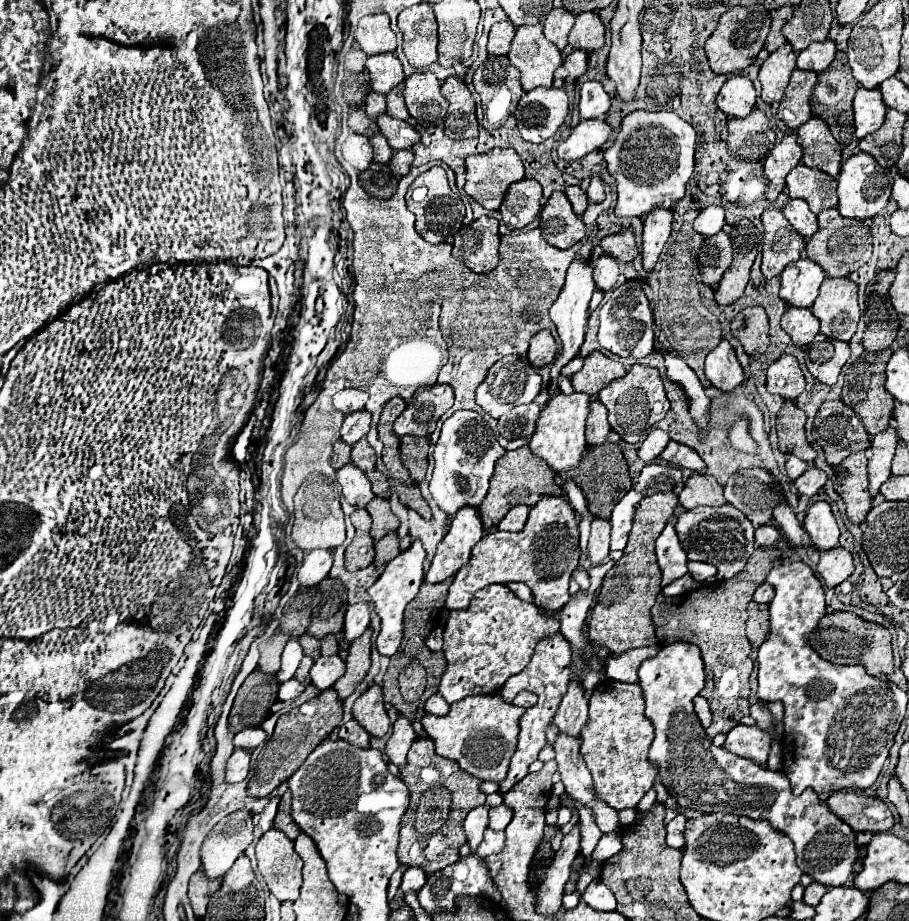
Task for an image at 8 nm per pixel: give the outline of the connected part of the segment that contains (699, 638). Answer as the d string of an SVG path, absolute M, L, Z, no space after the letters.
M756 548L746 564L746 568L736 574L736 578L714 582L698 592L692 592L694 598L664 598L658 596L652 618L656 626L658 644L666 646L672 642L690 642L696 644L702 652L704 672L706 672L706 686L702 688L700 696L710 702L712 708L712 726L706 728L706 734L714 738L720 732L730 732L742 716L748 714L750 702L750 674L752 674L752 658L750 658L750 642L744 632L748 612L746 604L752 600L754 590L766 580L774 562L780 560L780 550L760 550Z

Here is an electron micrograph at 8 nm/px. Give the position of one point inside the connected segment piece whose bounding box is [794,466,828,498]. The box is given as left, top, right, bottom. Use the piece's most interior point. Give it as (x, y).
(814, 479)

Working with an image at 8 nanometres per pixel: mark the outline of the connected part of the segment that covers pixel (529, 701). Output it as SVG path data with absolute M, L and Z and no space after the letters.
M522 690L522 692L518 692L516 694L516 698L512 700L512 704L514 706L522 706L522 708L530 708L530 706L534 706L536 704L536 694L532 694L532 692L528 692L528 690Z

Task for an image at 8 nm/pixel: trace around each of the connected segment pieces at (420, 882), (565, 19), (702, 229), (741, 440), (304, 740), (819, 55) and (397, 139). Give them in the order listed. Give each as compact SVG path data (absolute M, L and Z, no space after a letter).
M408 868L404 872L404 878L402 878L402 886L400 890L406 894L406 892L412 892L412 890L420 890L426 882L426 872L420 870L420 868Z
M554 8L544 20L544 36L560 50L564 50L564 46L568 44L566 36L570 34L572 26L574 26L574 16L566 8Z
M708 206L700 210L700 214L694 220L694 230L704 238L718 234L722 226L724 226L724 208L720 206Z
M738 418L738 422L732 426L730 442L740 452L746 452L746 454L754 454L756 452L756 442L748 434L748 420L746 418Z
M328 688L320 692L316 698L304 702L302 706L290 710L288 714L278 718L276 730L268 742L264 742L262 750L256 756L256 768L254 774L250 776L250 790L252 796L264 798L268 796L274 788L278 788L282 782L286 782L306 760L306 756L328 738L328 734L342 722L342 700L338 698L334 688Z
M832 40L824 42L814 42L806 50L802 50L796 58L796 66L800 70L812 70L812 72L822 72L830 66L836 54L836 44Z
M380 114L376 118L376 124L378 124L380 132L386 136L386 140L388 140L388 144L390 144L392 150L410 148L412 144L416 144L420 140L418 132L408 122L392 118L388 114Z

